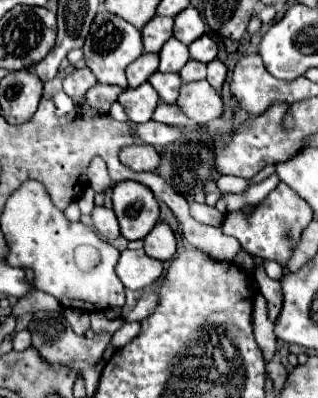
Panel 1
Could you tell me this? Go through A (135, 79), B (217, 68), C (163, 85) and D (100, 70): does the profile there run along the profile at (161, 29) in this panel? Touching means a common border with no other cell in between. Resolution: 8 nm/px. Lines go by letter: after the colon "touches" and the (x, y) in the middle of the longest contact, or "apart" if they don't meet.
A: touches (151, 52)
B: apart
C: apart
D: touches (141, 40)

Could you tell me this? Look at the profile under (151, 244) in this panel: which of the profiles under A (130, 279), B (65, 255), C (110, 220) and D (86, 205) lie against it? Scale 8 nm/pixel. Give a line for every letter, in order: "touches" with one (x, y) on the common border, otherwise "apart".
A: touches (151, 256)
B: apart
C: apart
D: apart

